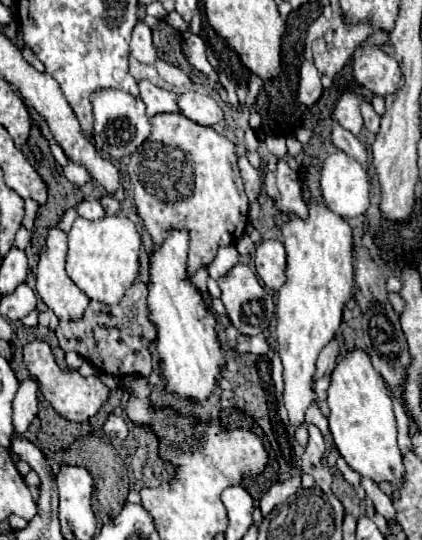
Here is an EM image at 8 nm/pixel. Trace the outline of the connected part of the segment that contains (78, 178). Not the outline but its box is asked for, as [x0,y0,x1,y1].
[64,162,90,186]

